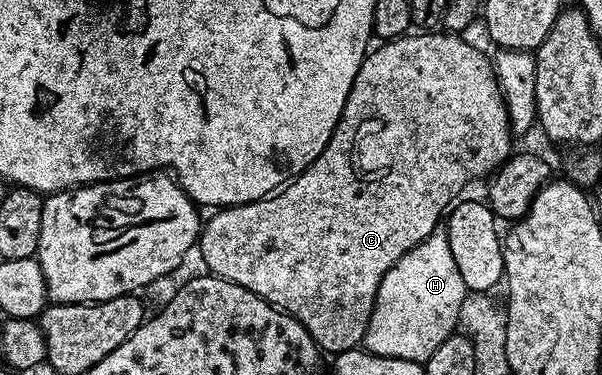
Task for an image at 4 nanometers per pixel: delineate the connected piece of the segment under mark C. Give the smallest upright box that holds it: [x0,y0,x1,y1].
[197,30,512,354]

